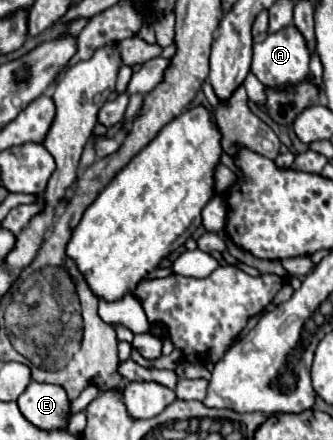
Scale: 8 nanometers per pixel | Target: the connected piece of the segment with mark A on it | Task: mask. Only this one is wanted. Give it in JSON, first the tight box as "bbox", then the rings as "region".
{"bbox":[250,25,310,87],"region":[[[288,25],[278,33],[268,35],[262,43],[254,45],[250,71],[266,87],[282,87],[294,81],[302,81],[308,75],[308,63],[310,63],[310,49],[306,45],[304,35],[294,25]]]}

